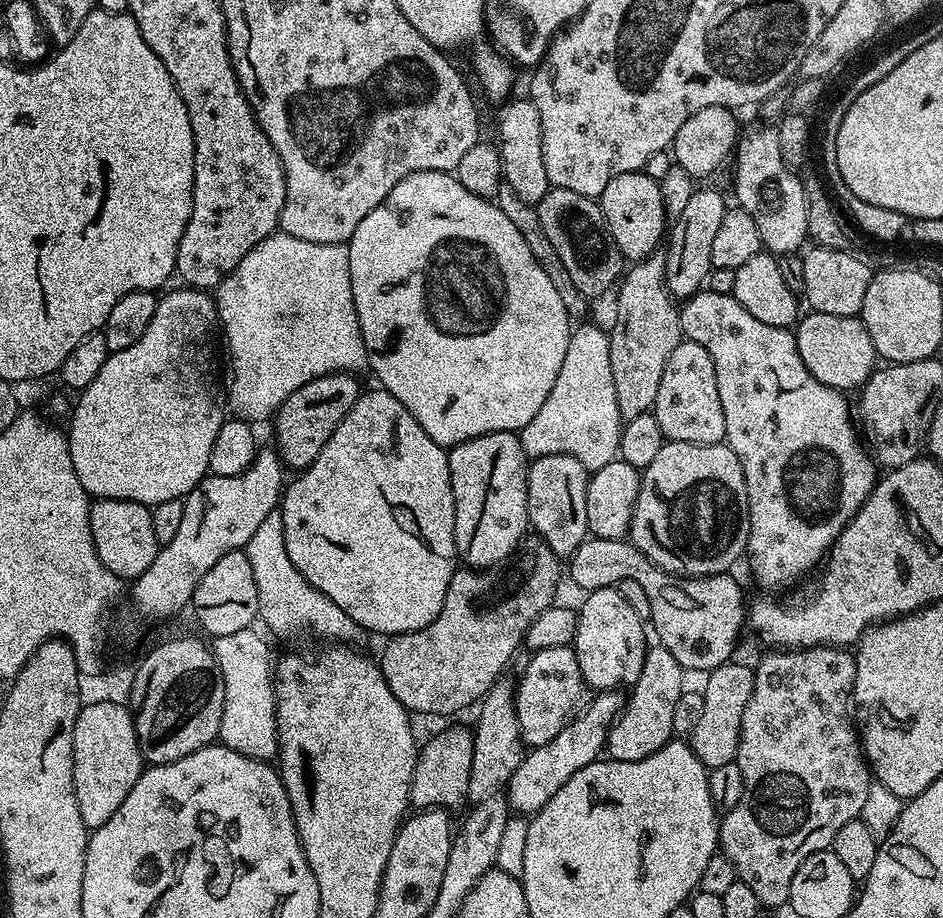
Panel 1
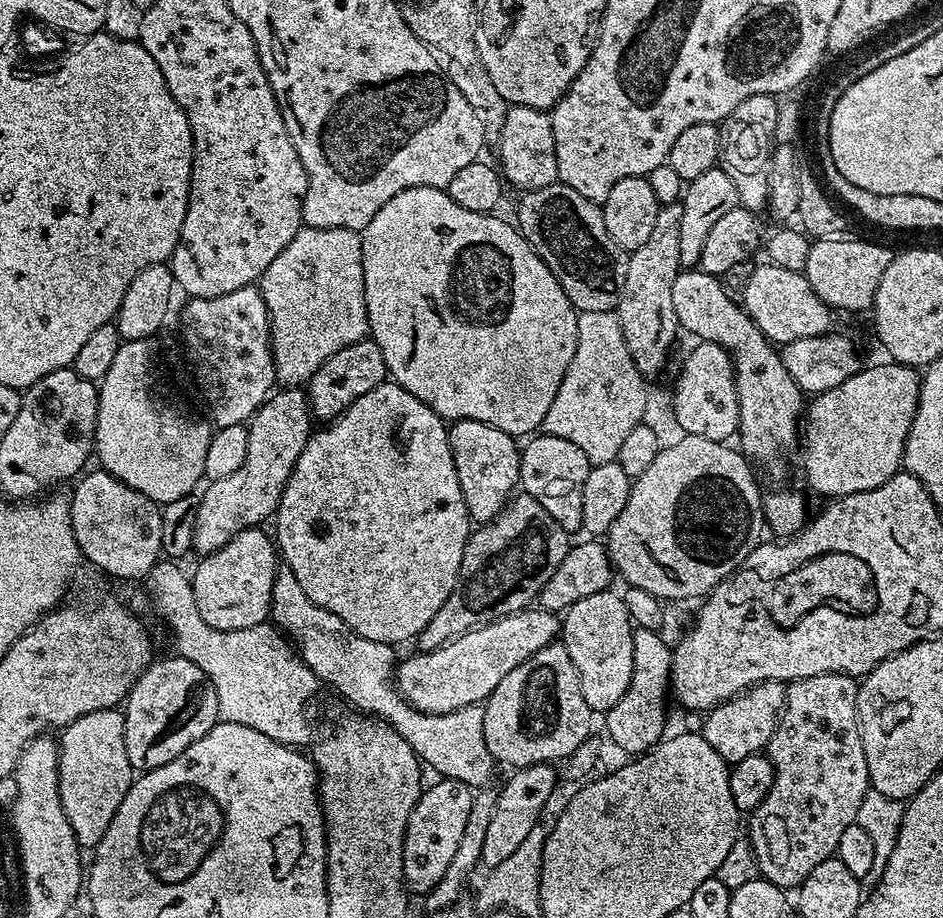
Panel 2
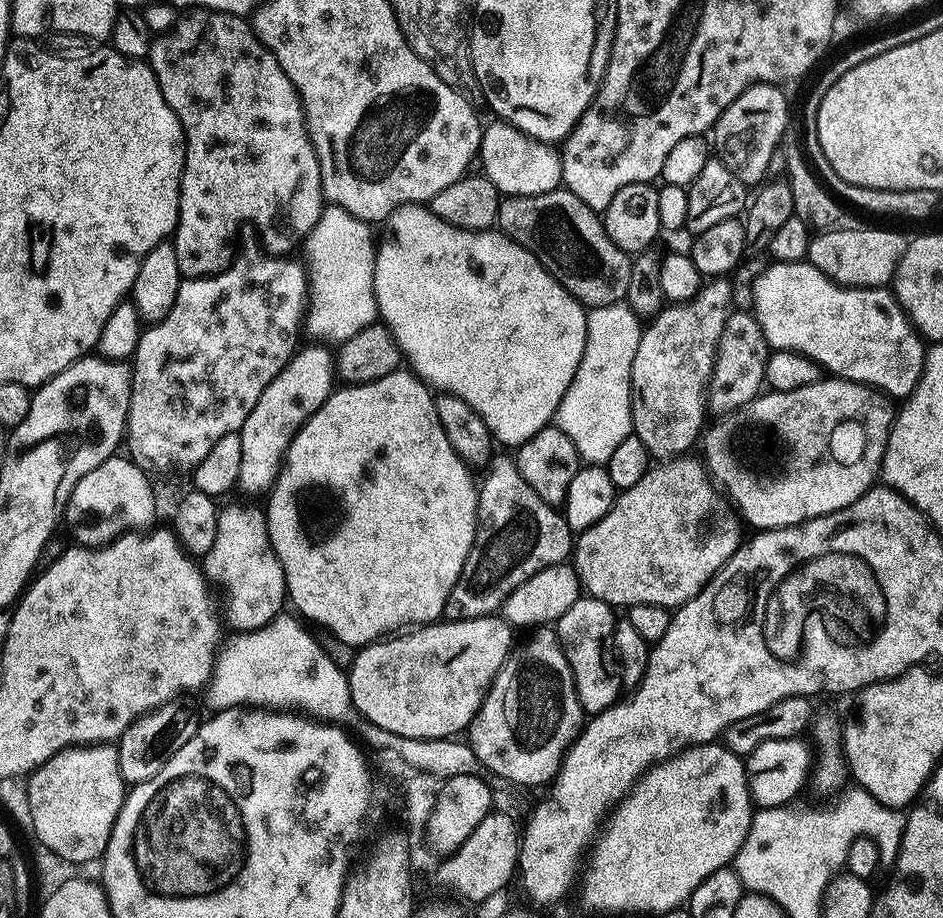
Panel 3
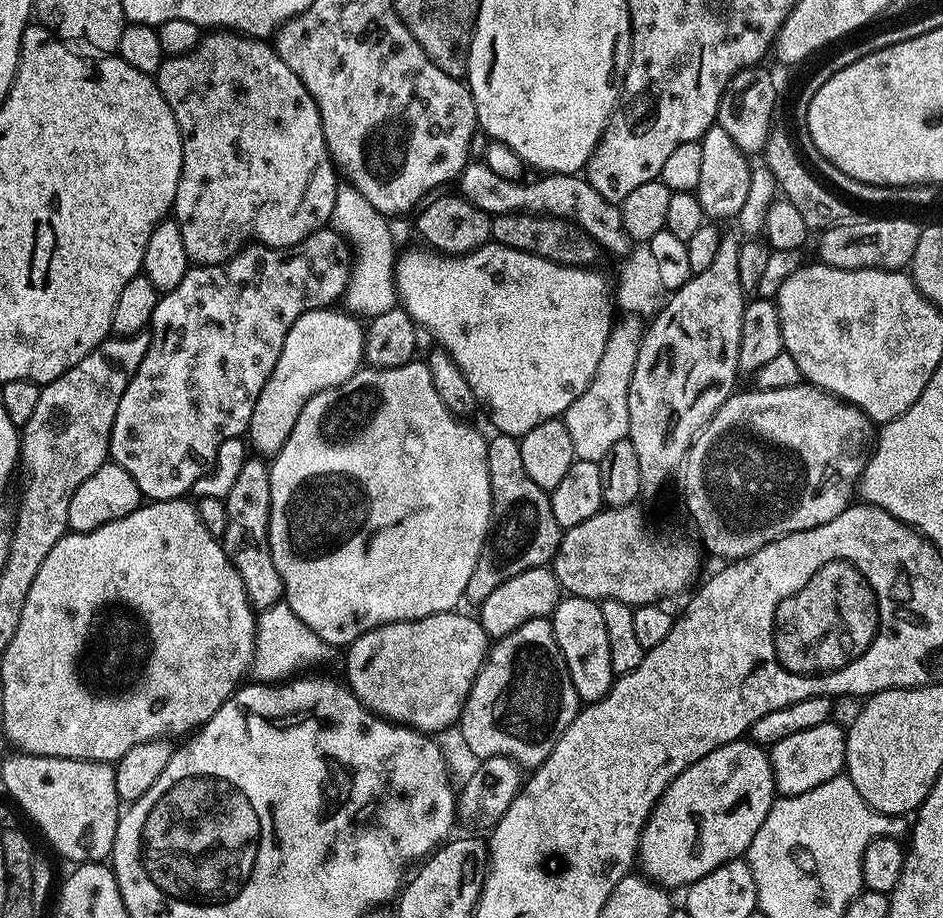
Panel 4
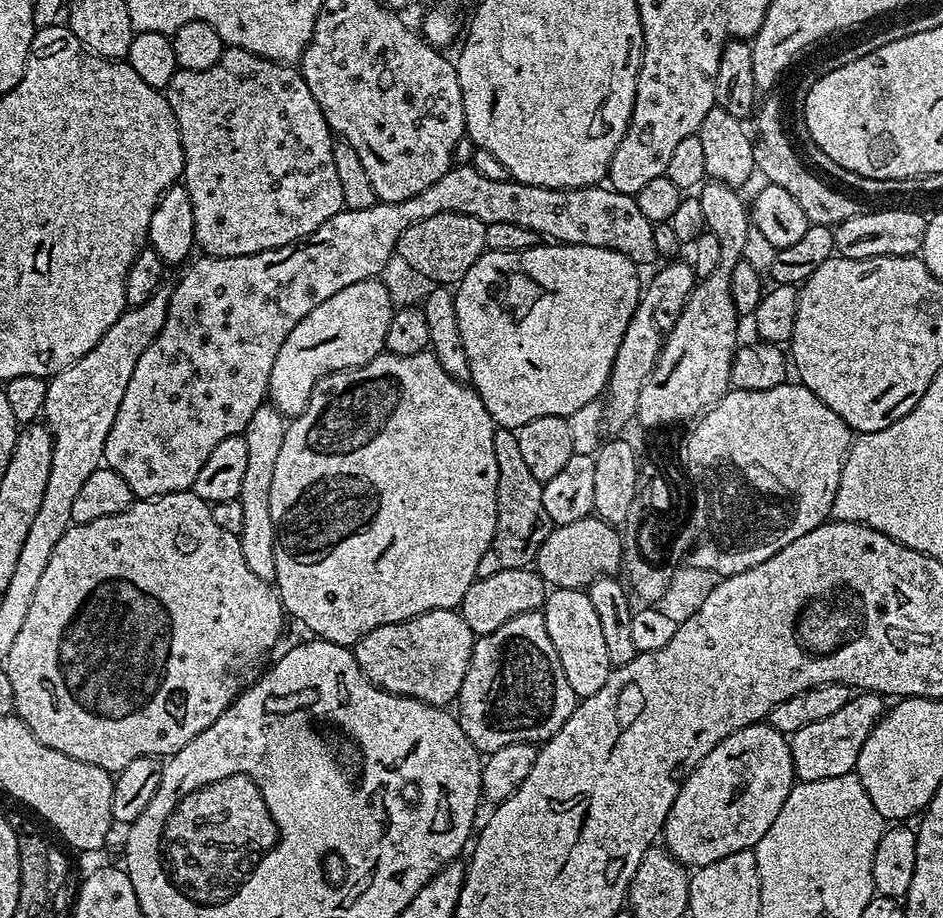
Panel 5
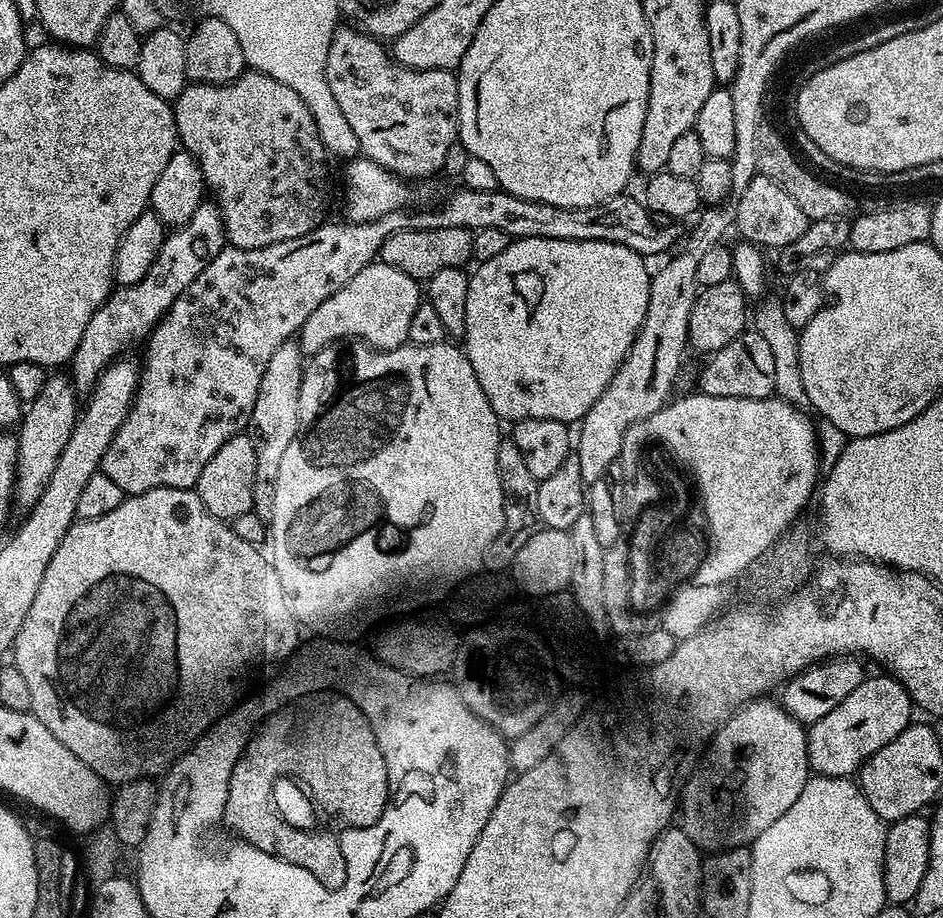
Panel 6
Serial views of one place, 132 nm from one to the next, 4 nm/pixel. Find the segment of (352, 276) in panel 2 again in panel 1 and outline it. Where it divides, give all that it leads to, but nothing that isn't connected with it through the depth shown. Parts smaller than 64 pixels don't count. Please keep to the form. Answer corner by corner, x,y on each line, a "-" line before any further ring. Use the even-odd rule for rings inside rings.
277,230
262,242
258,242
258,246
254,246
254,250
250,250
250,254
246,254
246,258
242,258
242,262
238,264
234,271
225,276
219,288
215,289
214,299
222,336
228,339
228,348
232,351
232,372
236,377
232,380
232,389
229,392
227,389
226,404
235,419
257,422
256,420
264,420
267,416
268,419
275,417
276,413
280,411
280,407
286,402
286,398
290,398
290,394
294,394
294,390
306,386
306,382
314,382
314,378
322,378
326,374
334,374
335,372
360,374
360,371
365,371
368,368
368,351
360,333
358,314
354,310
354,294
350,286
350,258
348,257
347,243
302,242
290,234

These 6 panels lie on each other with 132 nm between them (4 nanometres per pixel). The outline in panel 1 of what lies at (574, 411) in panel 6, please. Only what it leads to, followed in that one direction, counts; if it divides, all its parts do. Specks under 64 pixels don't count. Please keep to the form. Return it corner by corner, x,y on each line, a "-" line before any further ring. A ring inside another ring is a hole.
415,172
398,182
390,194
362,222
358,222
358,230
348,241
348,257
350,258
350,286
354,294
354,310
358,314
360,333
368,351
368,368
380,379
379,387
383,391
394,394
410,414
444,449
450,450
456,444
466,442
470,438
478,438
482,434
495,432
519,433
521,428
538,414
542,402
546,402
546,394
554,386
558,378
558,370
562,370
562,358
566,358
566,346
572,337
573,325
566,314
566,306
562,306
562,298
558,298
558,290
546,278
546,270
538,266
534,254
530,254
530,246
526,246
526,238
518,234
518,229
506,214
492,200
483,200
478,194
470,194
462,182
456,180
452,172

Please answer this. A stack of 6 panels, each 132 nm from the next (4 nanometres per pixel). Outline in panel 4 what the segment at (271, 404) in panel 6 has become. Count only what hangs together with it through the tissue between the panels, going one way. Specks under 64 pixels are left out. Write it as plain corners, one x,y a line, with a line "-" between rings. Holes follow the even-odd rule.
263,459
245,460
242,471
234,481
234,486
230,486
230,494
223,499
228,515
226,530
222,537
224,551
228,553
229,560
238,570
246,586
248,600
256,610
263,610
269,608
271,604
281,603
284,594
284,583
274,566
268,541
268,515
270,514
268,470
269,465

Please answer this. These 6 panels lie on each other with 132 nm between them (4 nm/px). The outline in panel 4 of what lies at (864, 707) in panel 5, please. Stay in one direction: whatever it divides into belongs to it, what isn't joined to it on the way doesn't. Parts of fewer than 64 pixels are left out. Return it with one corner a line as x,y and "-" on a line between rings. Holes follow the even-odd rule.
829,722
810,726
810,730
790,734
790,738
782,738
782,742
771,745
772,778
777,793
780,796
806,794
806,790
814,790
814,786
822,786
822,782
830,782
830,778
841,775
845,771
845,735
843,727
839,728
835,722

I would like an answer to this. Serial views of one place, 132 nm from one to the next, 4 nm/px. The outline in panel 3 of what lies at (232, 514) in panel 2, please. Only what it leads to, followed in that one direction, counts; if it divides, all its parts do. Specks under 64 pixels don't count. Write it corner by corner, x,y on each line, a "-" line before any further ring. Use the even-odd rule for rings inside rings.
312,346
308,350
301,349
290,362
262,390
262,398
258,398
258,406
250,410
250,418
241,426
242,470
240,471
239,491
267,493
280,476
284,466
284,456
288,452
290,442
298,434
298,430
326,402
326,398
334,391
334,356
327,349

